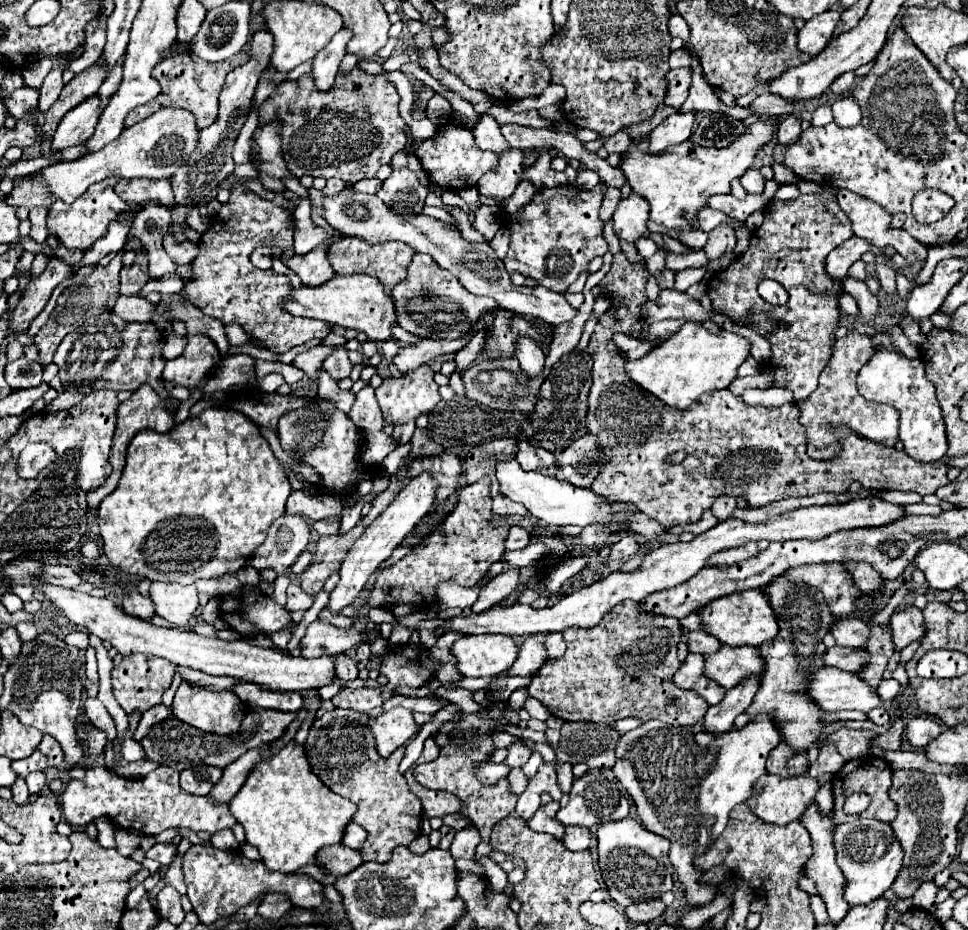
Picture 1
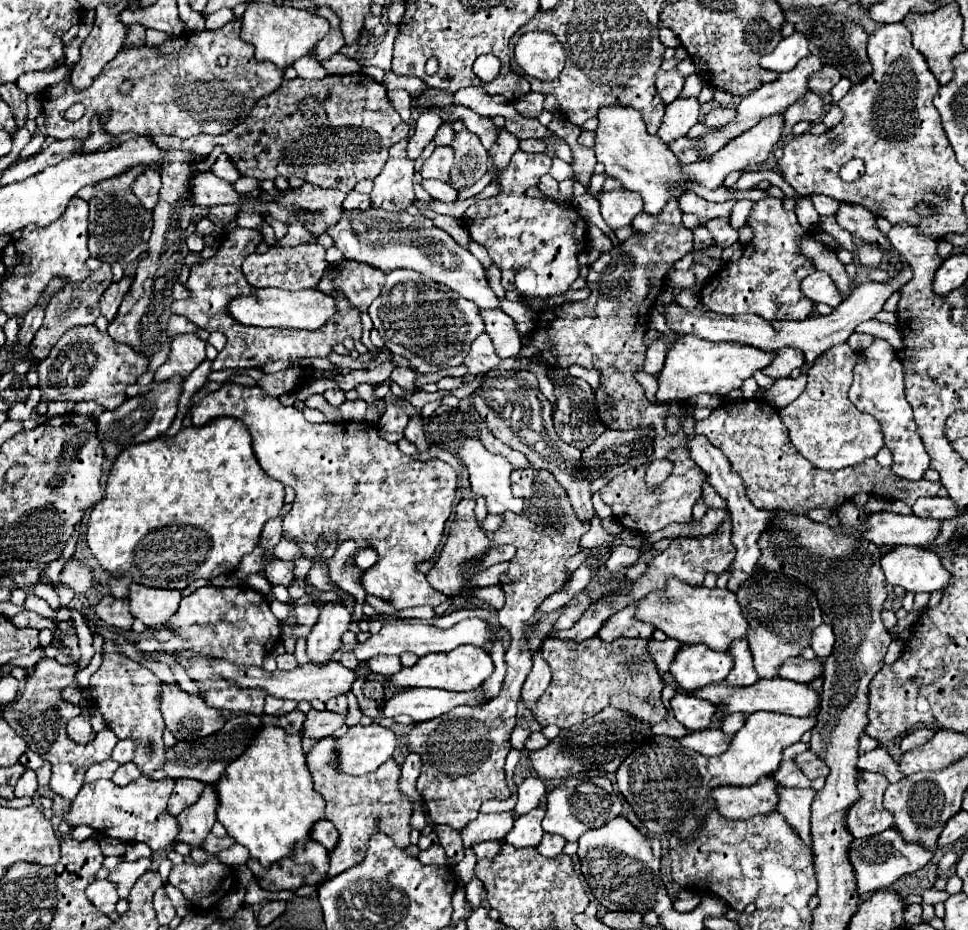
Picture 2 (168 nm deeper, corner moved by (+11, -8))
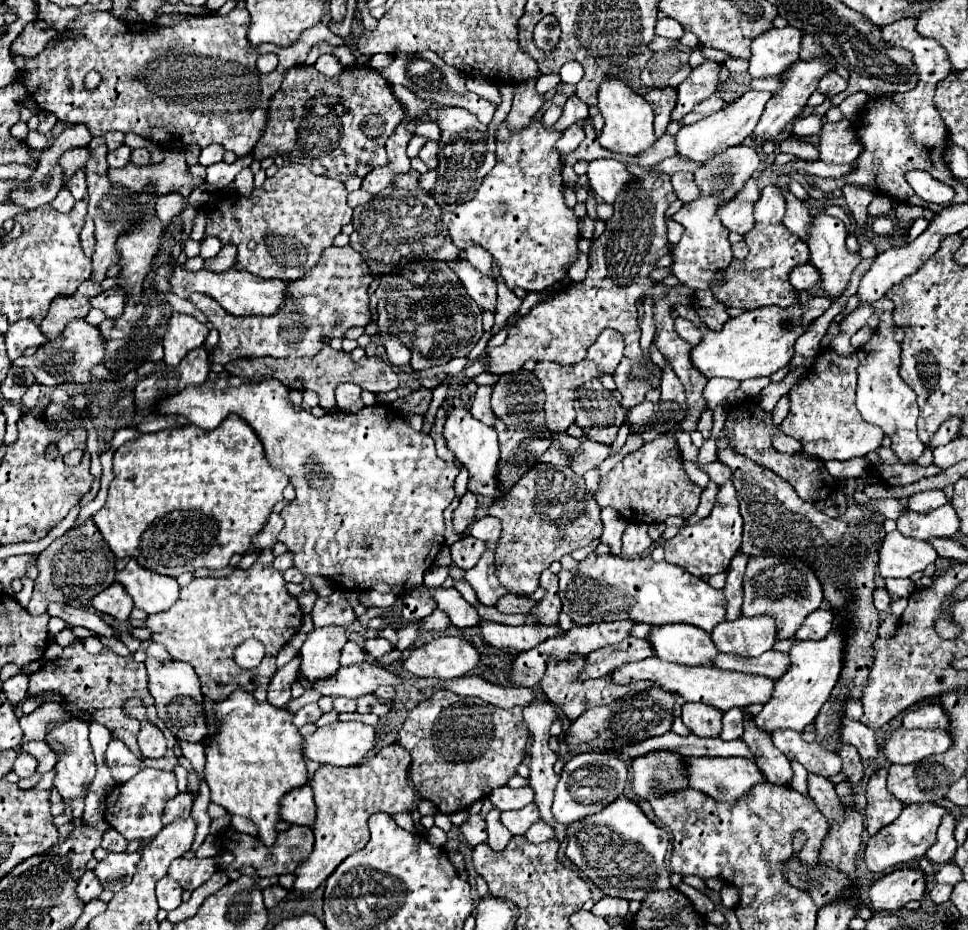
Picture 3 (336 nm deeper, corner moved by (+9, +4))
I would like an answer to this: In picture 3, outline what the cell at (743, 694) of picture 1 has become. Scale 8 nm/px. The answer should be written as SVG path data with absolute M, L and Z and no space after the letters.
M771 616L739 618L735 622L717 624L711 632L711 640L721 652L761 656L777 642L777 624Z

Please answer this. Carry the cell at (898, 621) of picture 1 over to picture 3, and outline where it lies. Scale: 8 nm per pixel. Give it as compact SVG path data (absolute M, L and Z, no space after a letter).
M877 588L877 590L873 592L873 604L875 604L875 608L877 608L879 612L881 612L881 610L887 610L889 604L891 604L889 592L883 590L883 588Z

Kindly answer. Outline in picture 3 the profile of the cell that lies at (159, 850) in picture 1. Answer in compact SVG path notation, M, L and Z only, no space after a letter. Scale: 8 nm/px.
M119 852L119 854L107 854L105 860L101 860L95 866L95 876L101 882L101 886L105 890L117 892L121 890L125 884L129 884L129 880L133 878L133 872L137 870L139 864L139 854L133 852Z

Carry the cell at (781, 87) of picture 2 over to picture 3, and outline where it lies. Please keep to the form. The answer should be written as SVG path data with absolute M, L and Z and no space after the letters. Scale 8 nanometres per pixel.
M749 90L739 100L731 102L729 108L719 110L719 112L707 116L707 118L701 118L699 122L695 122L691 126L683 126L675 134L677 156L685 158L689 162L705 162L707 158L713 158L715 154L723 152L729 146L741 144L755 130L755 124L759 122L769 96L771 96L769 92L753 92L753 90Z

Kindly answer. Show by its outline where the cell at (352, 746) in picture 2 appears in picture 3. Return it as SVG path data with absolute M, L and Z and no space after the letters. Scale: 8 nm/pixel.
M333 722L303 738L303 758L317 764L353 766L375 748L375 730L361 722Z

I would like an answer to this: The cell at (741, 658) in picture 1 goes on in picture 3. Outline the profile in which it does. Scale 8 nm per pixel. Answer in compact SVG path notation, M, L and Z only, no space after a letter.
M689 624L653 626L647 640L653 654L665 662L697 666L711 662L713 656L719 654L711 636Z

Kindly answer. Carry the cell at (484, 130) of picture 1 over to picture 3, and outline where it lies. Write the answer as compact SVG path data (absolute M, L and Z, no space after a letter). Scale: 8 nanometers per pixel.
M443 106L437 110L435 120L441 128L439 138L439 166L437 166L437 184L431 190L437 206L441 212L453 212L459 204L473 198L475 190L479 188L481 180L487 176L487 172L495 166L495 136L487 132L487 126L477 120L471 112L465 108L453 108Z

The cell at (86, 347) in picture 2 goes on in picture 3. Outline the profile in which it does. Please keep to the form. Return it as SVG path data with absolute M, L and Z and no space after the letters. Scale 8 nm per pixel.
M81 318L81 320L69 322L65 332L57 340L47 342L33 356L21 356L21 358L13 360L13 364L29 368L31 374L35 376L37 384L43 384L43 386L57 386L57 384L65 384L65 382L75 382L75 384L87 388L87 386L91 386L89 370L91 370L91 366L101 364L103 354L105 354L105 348L101 348L101 336L99 336L97 328L89 326Z

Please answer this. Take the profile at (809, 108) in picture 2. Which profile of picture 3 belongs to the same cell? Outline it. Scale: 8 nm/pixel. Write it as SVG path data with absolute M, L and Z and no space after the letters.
M829 72L827 76L823 76L823 80L819 82L819 92L835 96L841 94L847 88L847 80L843 80L837 72Z

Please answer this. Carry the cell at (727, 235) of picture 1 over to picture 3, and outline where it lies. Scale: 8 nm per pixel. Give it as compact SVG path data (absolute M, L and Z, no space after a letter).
M749 180L745 184L745 188L729 202L725 202L719 210L717 210L717 216L719 220L731 230L731 232L737 232L737 234L747 234L753 224L755 224L755 216L753 216L753 206L755 202L759 200L761 192L759 192L759 186L757 186L757 180Z

